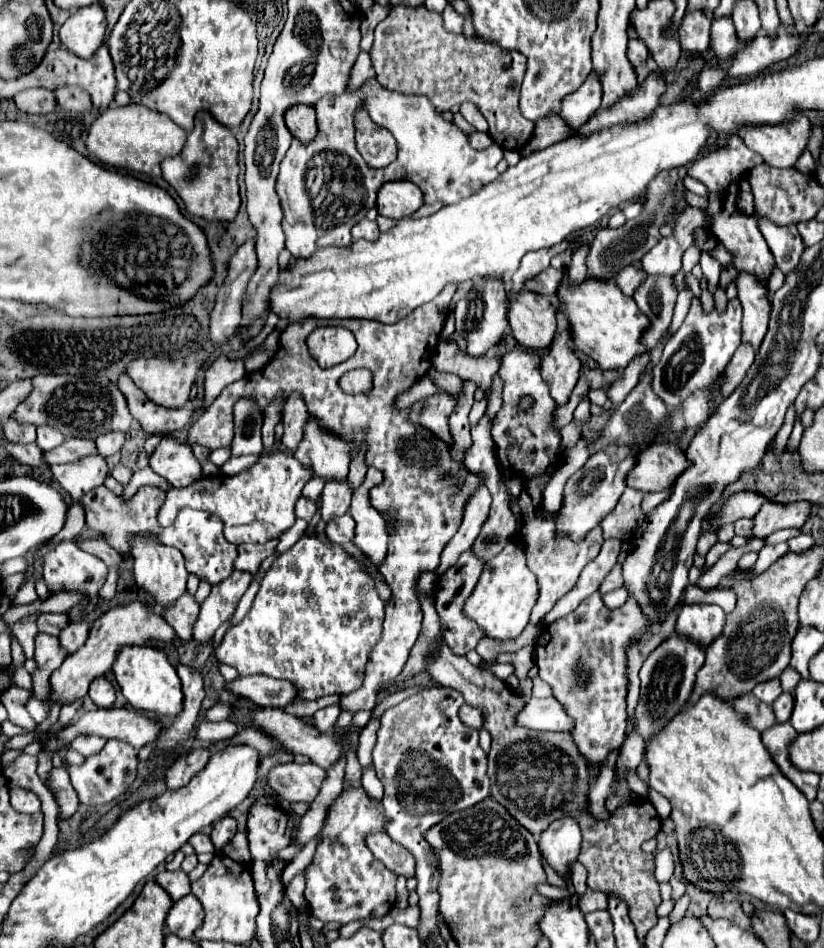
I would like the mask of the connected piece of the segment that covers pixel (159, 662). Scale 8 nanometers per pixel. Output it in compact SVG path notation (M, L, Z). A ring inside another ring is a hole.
M127 646L119 652L119 658L113 666L113 674L119 682L121 694L133 708L153 712L157 716L175 716L183 710L181 680L177 676L175 666L167 660L163 650L149 646Z

